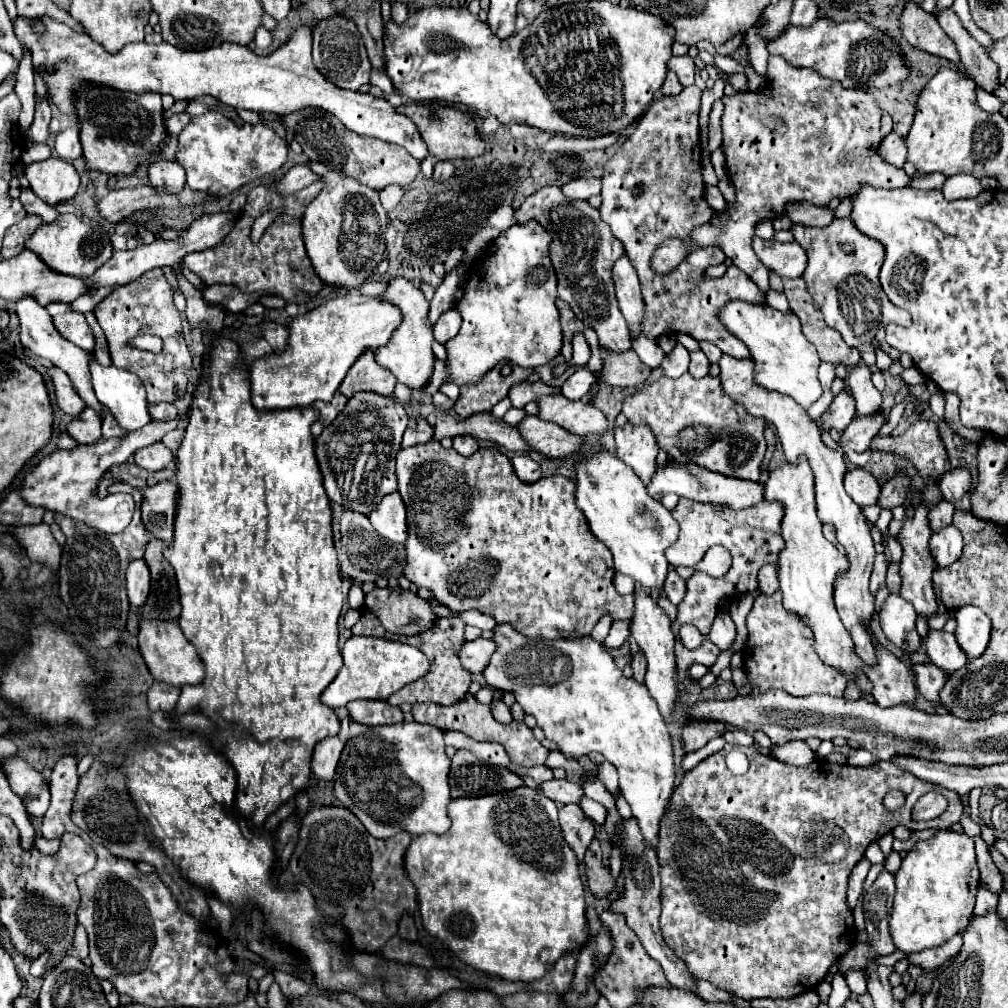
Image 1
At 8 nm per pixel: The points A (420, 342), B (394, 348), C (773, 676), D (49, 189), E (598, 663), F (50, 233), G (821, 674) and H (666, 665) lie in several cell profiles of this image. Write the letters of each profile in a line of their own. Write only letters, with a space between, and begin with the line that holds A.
A B
C G
D
E
F
H

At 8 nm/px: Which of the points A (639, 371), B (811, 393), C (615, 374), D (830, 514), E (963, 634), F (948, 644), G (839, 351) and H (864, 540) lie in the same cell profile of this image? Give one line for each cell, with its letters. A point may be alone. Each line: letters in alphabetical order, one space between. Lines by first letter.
A C
B
D H
E
F
G

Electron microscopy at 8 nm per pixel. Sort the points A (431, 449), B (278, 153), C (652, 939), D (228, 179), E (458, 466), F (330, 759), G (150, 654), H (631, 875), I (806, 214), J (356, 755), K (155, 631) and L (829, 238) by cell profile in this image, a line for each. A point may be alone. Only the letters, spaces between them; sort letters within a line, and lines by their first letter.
A E
B D
C H
F
G K
I
J
L

